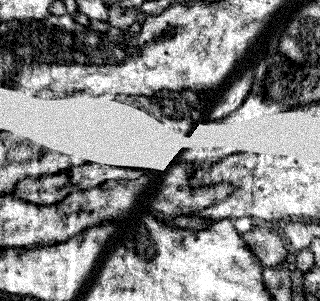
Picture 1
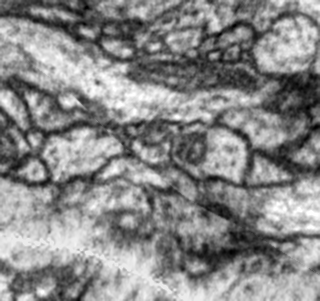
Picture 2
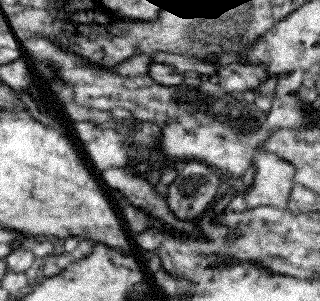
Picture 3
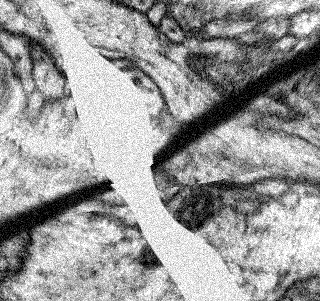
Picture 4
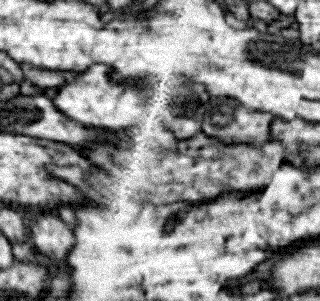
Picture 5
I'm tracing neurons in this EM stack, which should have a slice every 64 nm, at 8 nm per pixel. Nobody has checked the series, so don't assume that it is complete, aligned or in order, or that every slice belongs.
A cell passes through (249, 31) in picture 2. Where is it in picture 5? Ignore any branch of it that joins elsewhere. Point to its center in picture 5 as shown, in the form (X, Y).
(265, 12)

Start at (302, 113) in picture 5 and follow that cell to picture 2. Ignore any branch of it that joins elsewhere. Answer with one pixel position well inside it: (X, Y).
(263, 171)

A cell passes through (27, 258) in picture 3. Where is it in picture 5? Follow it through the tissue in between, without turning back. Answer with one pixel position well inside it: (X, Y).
(0, 252)

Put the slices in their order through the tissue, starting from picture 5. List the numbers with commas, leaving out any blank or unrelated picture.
5, 1, 4, 2, 3

